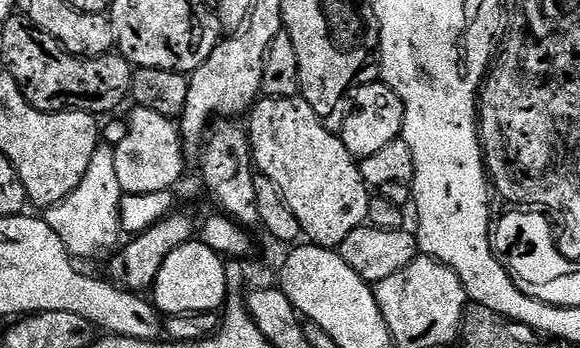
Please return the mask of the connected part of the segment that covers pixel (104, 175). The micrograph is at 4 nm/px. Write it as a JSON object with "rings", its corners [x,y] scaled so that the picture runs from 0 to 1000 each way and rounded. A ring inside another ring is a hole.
{"rings":[[[171,417],[164,428],[164,451],[157,451],[157,474],[150,474],[143,520],[136,520],[133,540],[116,566],[109,566],[109,578],[83,598],[74,626],[81,647],[88,647],[88,658],[95,658],[102,693],[109,693],[121,733],[134,747],[153,744],[159,733],[184,718],[186,710],[203,707],[202,675],[210,672],[207,647],[210,563],[209,534],[202,529],[198,509],[198,431],[193,420]]]}

